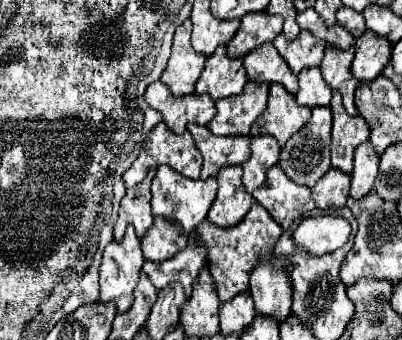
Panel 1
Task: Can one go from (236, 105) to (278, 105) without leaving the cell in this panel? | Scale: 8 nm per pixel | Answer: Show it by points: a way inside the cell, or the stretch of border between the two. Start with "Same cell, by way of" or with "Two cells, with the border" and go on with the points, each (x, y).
Two cells, with the border (250, 135), (251, 126), (255, 123), (255, 120), (257, 120), (257, 118), (265, 111), (265, 108), (267, 108), (270, 85)

